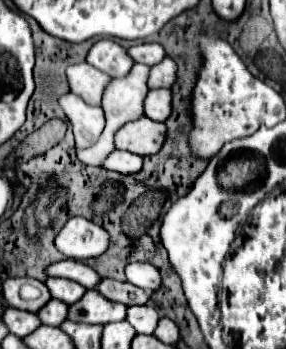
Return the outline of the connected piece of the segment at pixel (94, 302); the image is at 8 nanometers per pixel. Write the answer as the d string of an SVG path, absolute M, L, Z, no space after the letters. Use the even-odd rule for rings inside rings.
M87 290L85 296L69 306L69 320L87 324L109 324L125 320L127 306L107 300L97 290Z

